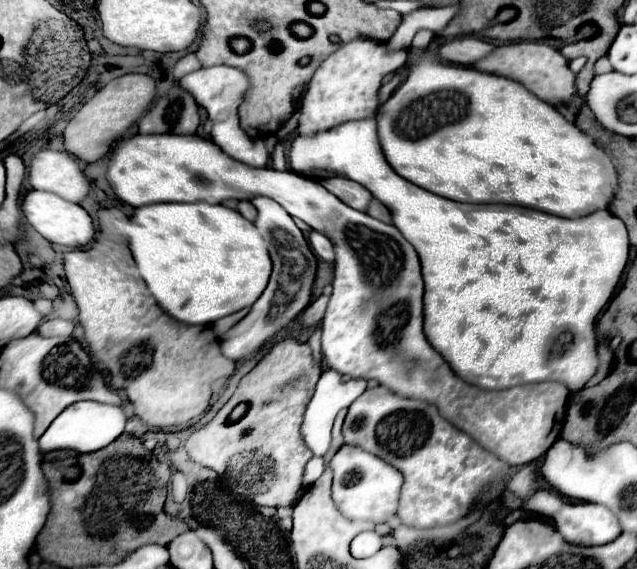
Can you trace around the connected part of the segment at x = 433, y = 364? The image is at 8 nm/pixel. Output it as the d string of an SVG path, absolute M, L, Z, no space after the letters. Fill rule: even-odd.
M140 133L130 139L118 141L118 145L110 155L106 179L112 185L112 191L132 207L142 207L150 203L194 203L194 201L222 203L226 199L242 201L242 199L252 199L256 195L274 199L292 217L298 217L312 229L322 231L334 243L336 249L336 271L332 281L334 291L330 295L330 303L322 321L322 355L330 369L350 375L354 379L356 377L376 379L380 385L386 385L398 395L434 403L444 419L448 419L458 429L468 433L484 449L492 451L508 465L524 465L536 461L560 437L570 389L564 383L544 381L544 383L518 385L502 391L482 391L456 377L448 367L448 363L442 359L442 355L434 351L434 347L430 347L426 335L422 333L424 281L420 275L420 261L414 247L402 237L402 233L394 225L386 225L370 217L368 213L350 209L348 205L338 201L330 191L326 191L318 181L296 175L294 171L250 167L246 163L232 159L214 141L198 135L140 135ZM388 309L392 309L390 331L378 331L378 321Z

